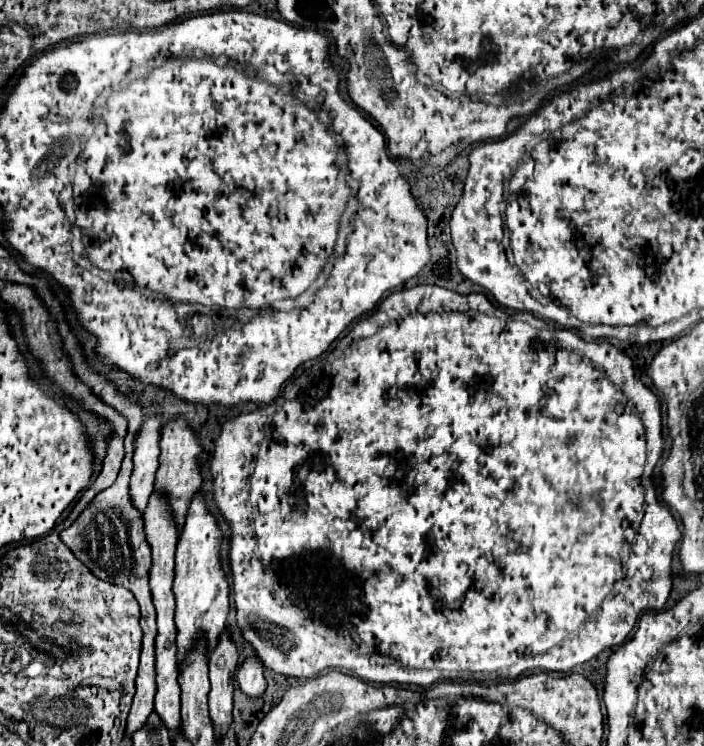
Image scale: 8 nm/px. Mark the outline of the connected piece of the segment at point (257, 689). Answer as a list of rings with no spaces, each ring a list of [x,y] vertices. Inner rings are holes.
[[[257,655],[245,657],[245,661],[237,669],[237,683],[243,693],[251,697],[259,697],[265,691],[265,677],[263,677],[263,663]]]

